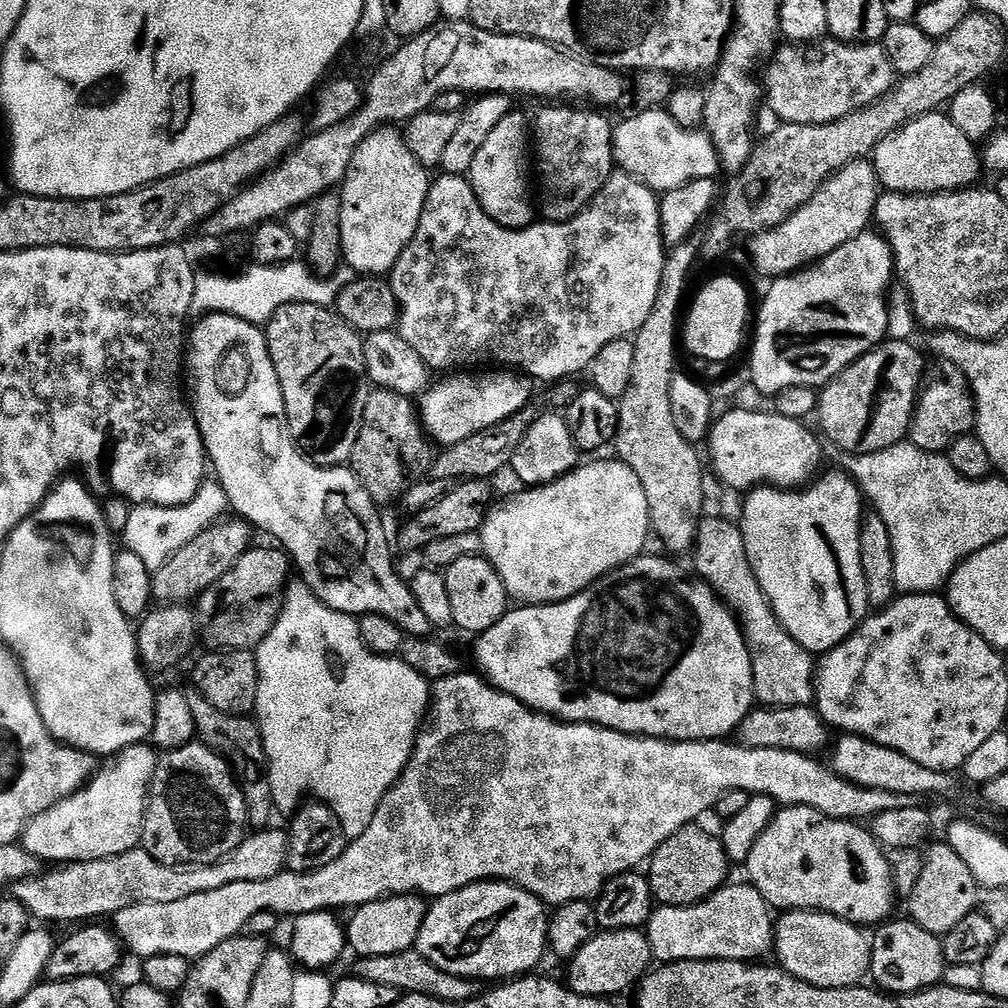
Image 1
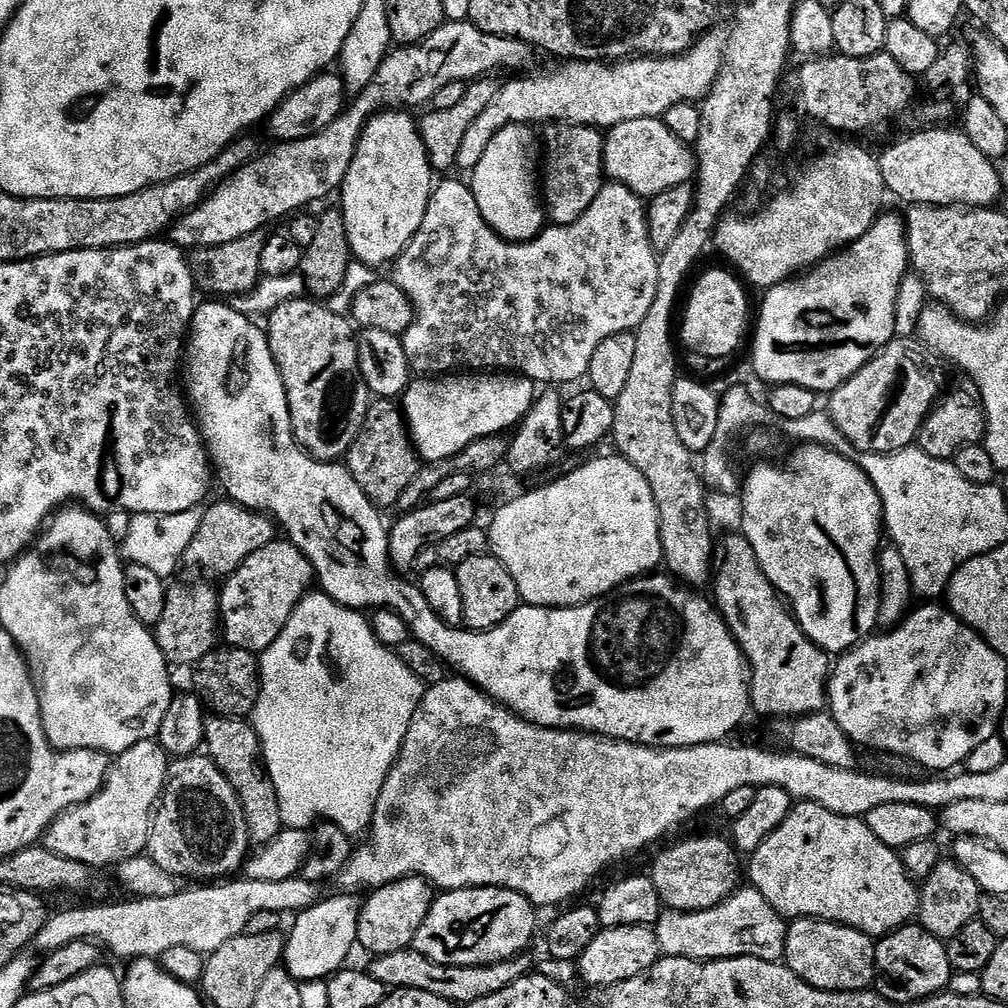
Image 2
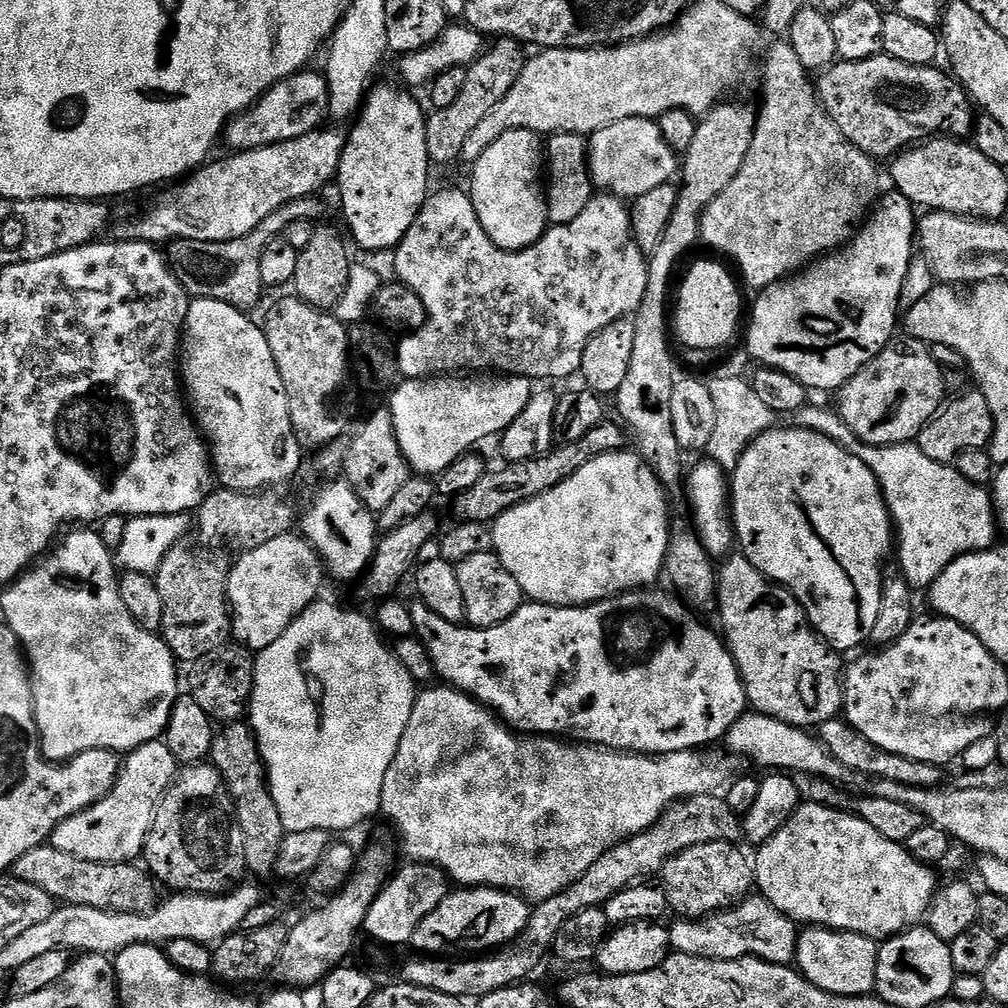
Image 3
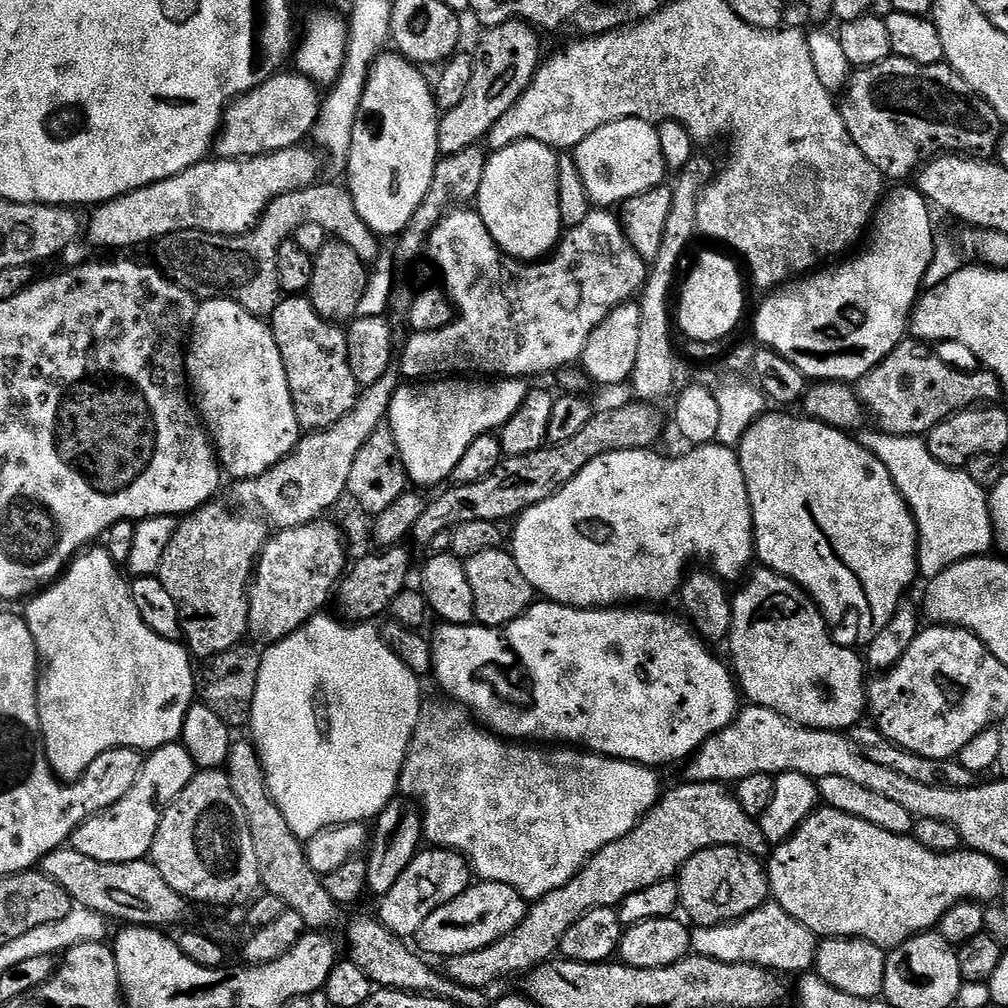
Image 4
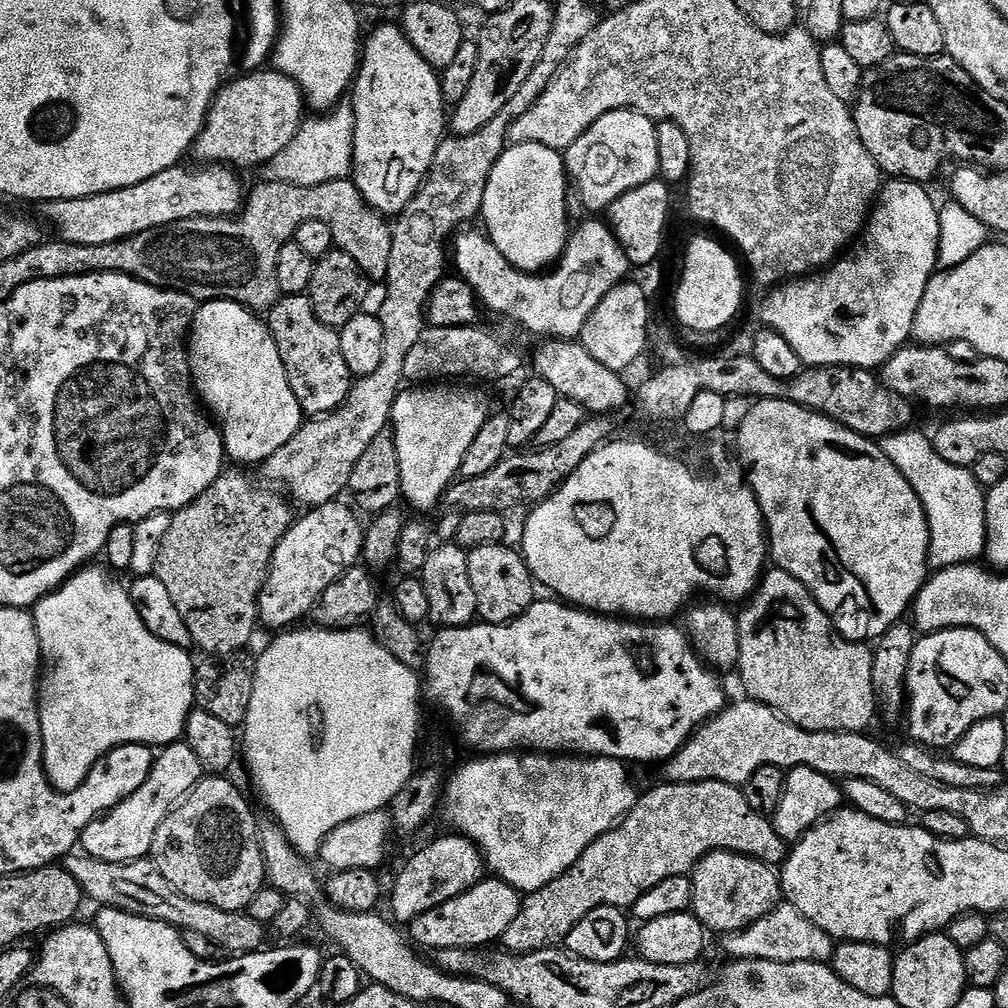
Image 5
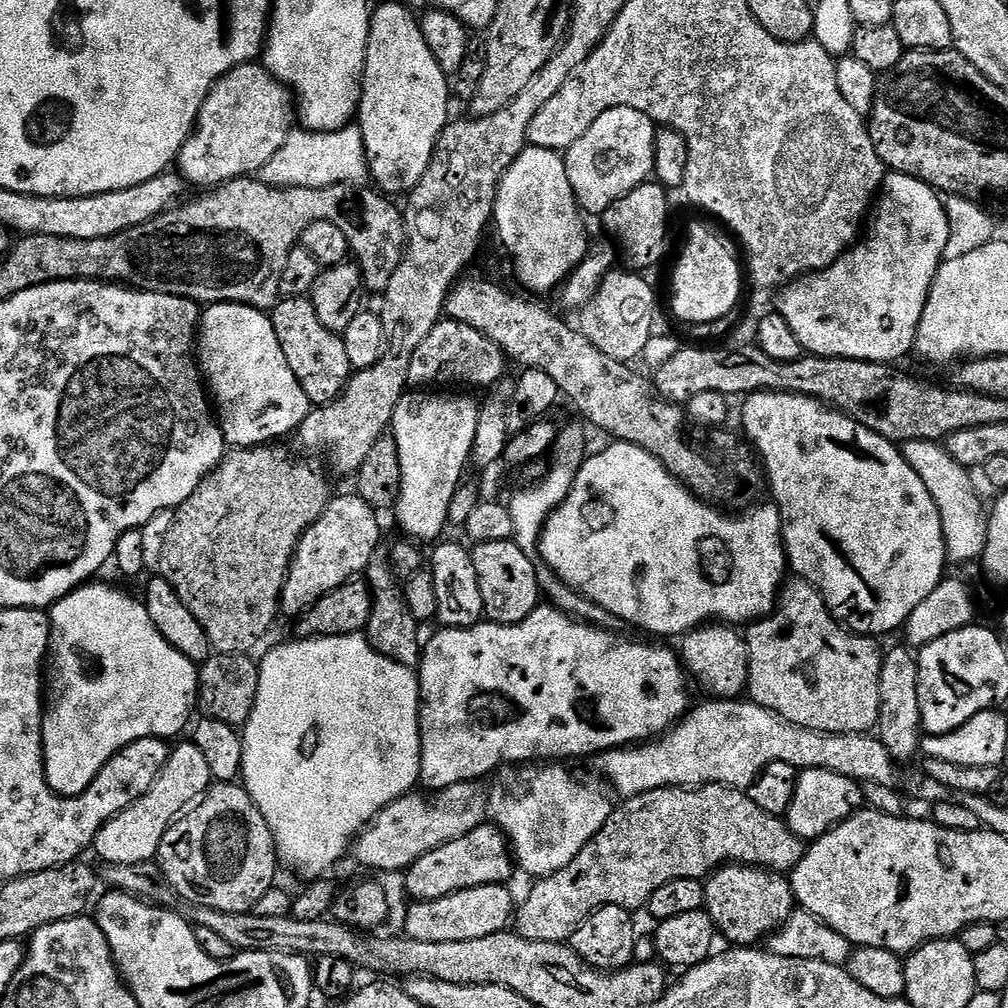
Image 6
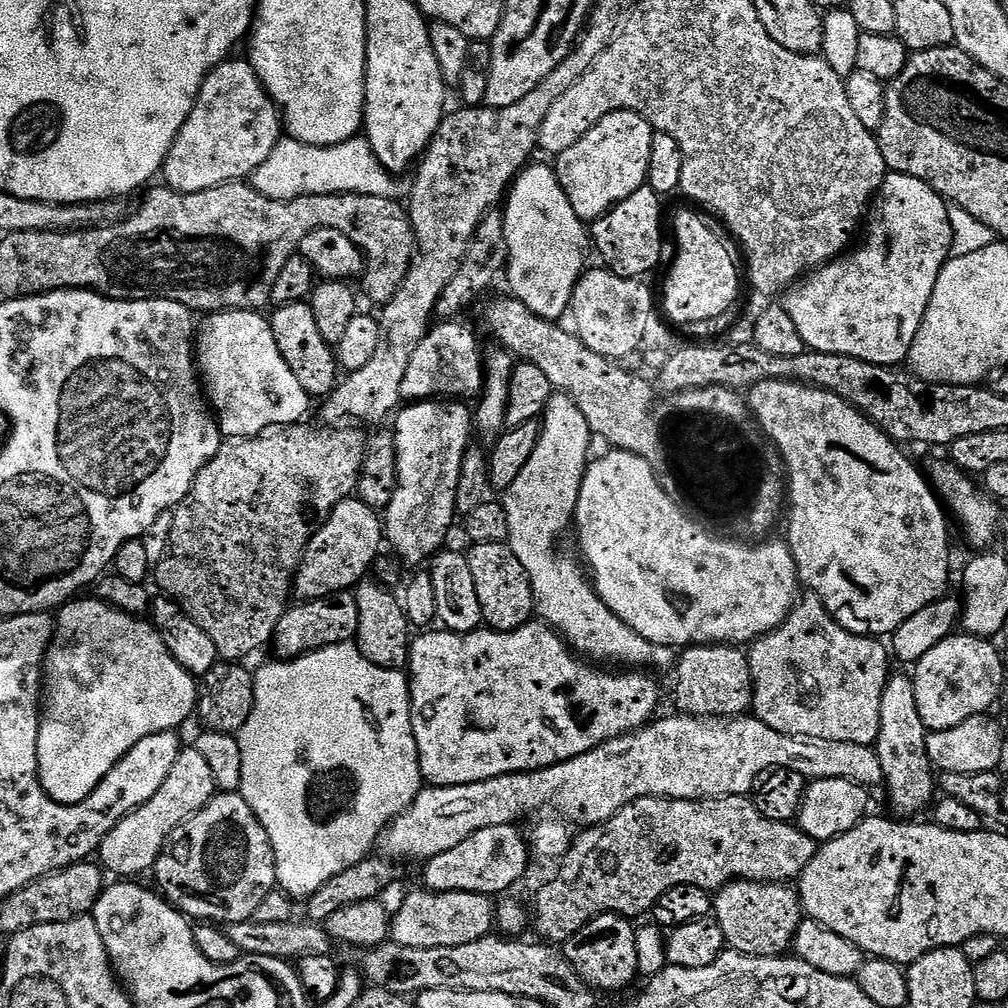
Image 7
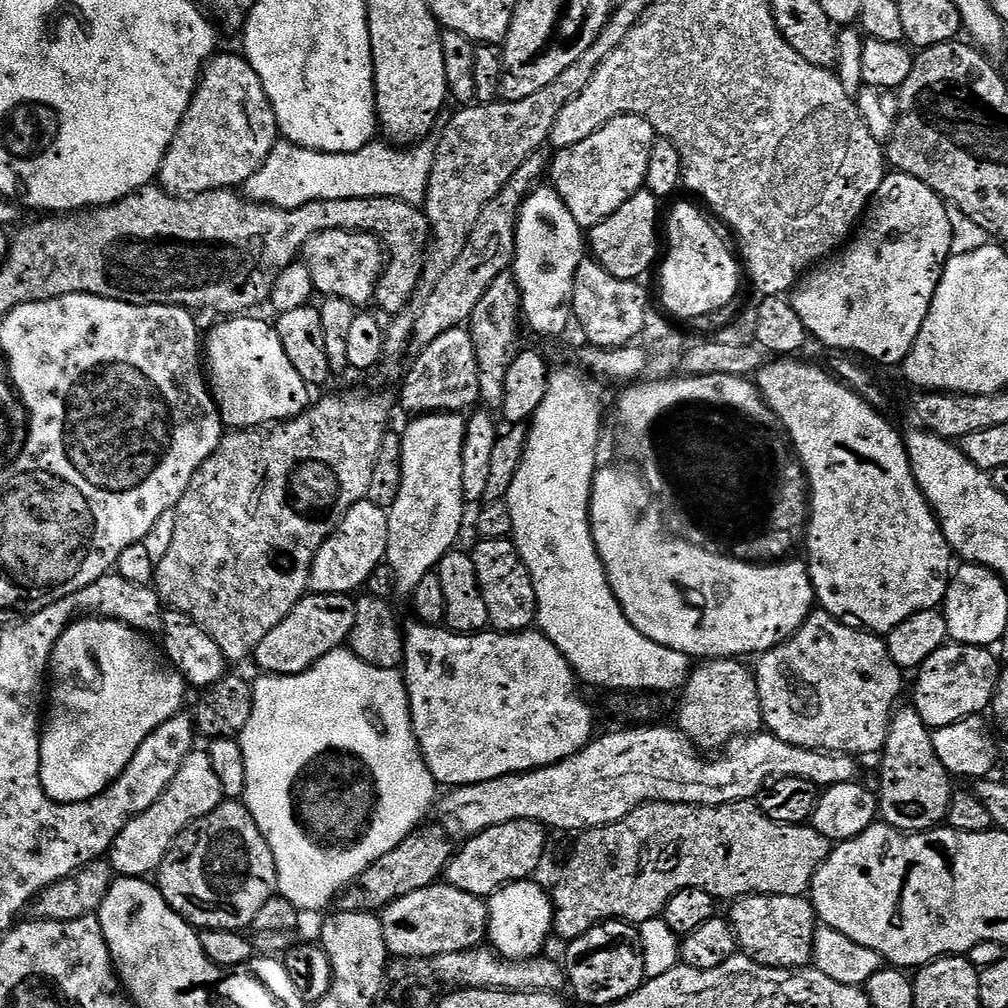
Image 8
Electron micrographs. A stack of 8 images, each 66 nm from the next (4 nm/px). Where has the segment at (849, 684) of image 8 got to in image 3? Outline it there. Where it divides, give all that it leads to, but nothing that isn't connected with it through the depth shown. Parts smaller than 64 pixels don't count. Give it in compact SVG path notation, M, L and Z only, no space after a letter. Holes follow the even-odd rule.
M743 554L729 555L719 565L718 609L720 608L720 616L724 619L722 632L740 667L740 676L744 679L744 687L748 689L749 705L757 712L764 712L767 716L808 730L841 715L845 681L842 679L842 668L840 672L841 657L821 639L808 619L805 605L800 605L799 602L801 603L797 593L768 579Z

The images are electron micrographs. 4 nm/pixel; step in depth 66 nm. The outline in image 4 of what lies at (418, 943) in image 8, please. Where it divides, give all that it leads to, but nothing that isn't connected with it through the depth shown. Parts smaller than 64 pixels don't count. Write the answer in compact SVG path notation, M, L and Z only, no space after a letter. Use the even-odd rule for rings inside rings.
M476 882L458 898L446 902L446 906L438 906L438 910L434 910L434 914L430 914L426 922L422 922L414 940L415 943L420 943L419 951L429 957L461 956L474 950L482 950L498 938L510 934L510 930L514 930L522 922L525 911L524 897L517 894L510 886Z

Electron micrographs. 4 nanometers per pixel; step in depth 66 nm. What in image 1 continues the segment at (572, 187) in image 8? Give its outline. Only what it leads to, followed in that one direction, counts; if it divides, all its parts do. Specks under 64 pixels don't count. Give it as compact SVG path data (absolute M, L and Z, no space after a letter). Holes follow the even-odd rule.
M660 106L640 111L644 112L615 125L612 158L619 171L641 180L657 194L678 190L678 186L686 186L695 180L710 180L721 175L720 154L707 132L678 126L678 122L674 122L668 111Z

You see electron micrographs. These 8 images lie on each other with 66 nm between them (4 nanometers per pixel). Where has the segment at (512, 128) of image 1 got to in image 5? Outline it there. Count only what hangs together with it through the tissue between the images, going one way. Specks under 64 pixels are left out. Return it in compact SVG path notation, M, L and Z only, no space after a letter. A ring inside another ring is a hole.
M513 144L498 158L486 182L483 227L494 246L518 270L540 274L551 269L563 256L570 235L569 191L564 157L555 148Z

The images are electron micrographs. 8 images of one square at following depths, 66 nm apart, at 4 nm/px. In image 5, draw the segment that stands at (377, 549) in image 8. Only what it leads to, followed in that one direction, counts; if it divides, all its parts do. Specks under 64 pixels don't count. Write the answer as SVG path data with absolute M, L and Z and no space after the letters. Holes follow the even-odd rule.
M333 502L305 511L304 517L301 520L299 517L278 542L278 546L272 552L272 567L268 570L268 581L264 583L258 601L259 623L263 627L265 624L268 628L280 628L276 630L291 629L295 625L292 624L295 620L300 620L303 616L305 619L311 613L318 598L326 590L326 586L330 586L338 578L342 578L342 574L346 574L361 563L365 525L360 524L361 517L351 507L349 508L344 502Z

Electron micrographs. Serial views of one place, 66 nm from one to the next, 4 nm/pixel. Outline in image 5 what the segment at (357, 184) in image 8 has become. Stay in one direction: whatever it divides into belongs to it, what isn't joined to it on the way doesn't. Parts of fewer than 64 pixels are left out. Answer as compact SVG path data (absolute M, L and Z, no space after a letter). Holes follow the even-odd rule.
M348 102L337 104L327 114L305 119L294 142L290 142L290 146L286 146L286 150L267 165L266 171L272 175L269 177L277 184L294 186L322 186L326 182L345 179L352 170L355 129L356 119Z

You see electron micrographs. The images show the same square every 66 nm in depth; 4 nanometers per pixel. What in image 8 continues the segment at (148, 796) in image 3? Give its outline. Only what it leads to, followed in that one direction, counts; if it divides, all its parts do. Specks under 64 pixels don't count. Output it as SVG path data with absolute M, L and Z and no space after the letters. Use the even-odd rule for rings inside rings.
M193 750L184 759L178 774L174 774L170 786L166 786L158 802L135 816L118 834L118 838L114 838L110 849L113 873L148 878L159 872L170 846L184 833L185 828L213 812L225 800L222 782L214 770L214 762L210 762L210 754L207 750Z

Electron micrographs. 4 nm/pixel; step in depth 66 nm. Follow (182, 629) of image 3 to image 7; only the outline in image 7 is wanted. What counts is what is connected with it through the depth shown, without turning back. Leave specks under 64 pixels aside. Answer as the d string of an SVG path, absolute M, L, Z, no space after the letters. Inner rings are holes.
M308 422L298 424L285 424L279 428L268 428L262 434L250 436L247 440L237 440L228 438L221 443L218 454L210 458L206 466L194 478L186 498L181 504L176 505L172 512L172 529L168 539L168 550L163 560L154 568L154 580L160 583L160 588L165 597L171 598L183 608L184 613L214 642L217 653L225 661L240 662L251 652L256 652L260 647L267 645L271 641L274 630L282 618L282 614L289 607L290 599L294 592L294 581L296 571L304 560L304 552L308 549L308 544L312 541L312 536L320 529L320 525L330 518L330 514L338 507L343 500L349 499L357 491L360 482L360 471L364 469L364 456L366 453L366 436L363 431L356 428L329 428L319 426L320 428L311 428Z

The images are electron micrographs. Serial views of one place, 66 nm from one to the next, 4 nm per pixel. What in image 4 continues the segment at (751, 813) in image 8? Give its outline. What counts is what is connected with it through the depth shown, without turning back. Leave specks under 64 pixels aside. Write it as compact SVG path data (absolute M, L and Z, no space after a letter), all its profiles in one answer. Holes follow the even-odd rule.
M683 783L677 788L670 789L669 792L667 789L656 801L656 805L634 826L634 830L630 830L630 834L626 834L622 838L618 838L618 842L610 842L610 846L598 850L598 854L591 856L584 863L580 872L574 874L574 878L570 878L570 882L566 882L566 886L558 886L558 890L550 890L550 894L535 901L525 911L519 926L510 930L510 934L498 938L482 950L447 957L446 975L448 979L467 988L488 990L491 984L496 984L499 980L506 979L507 976L518 975L517 977L519 977L521 974L531 972L538 965L553 959L554 953L560 947L560 939L564 937L566 930L570 930L570 926L574 926L574 922L578 922L578 918L582 918L595 908L616 908L630 894L634 894L646 886L654 886L654 882L673 879L686 861L707 848L741 848L743 852L751 852L757 858L763 857L769 851L770 845L762 834L757 817L746 814L746 810L742 810L742 806L736 801L735 795L729 789L728 792L724 789L727 787L723 783Z

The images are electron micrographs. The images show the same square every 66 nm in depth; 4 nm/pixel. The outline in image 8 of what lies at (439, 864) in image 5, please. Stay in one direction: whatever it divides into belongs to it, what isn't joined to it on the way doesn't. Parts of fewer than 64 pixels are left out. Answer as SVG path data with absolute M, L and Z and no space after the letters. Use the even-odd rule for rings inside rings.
M515 820L506 822L502 826L494 826L485 832L479 832L474 837L465 839L464 845L459 845L458 851L446 869L447 883L454 885L458 890L466 890L466 894L474 894L481 898L493 896L498 889L513 884L519 880L535 877L536 867L544 860L544 847L548 844L549 833L543 824L534 820Z

